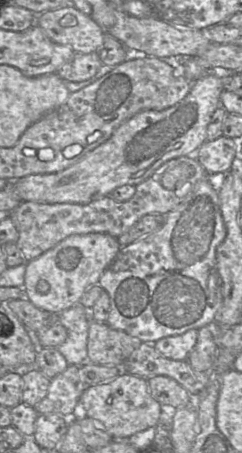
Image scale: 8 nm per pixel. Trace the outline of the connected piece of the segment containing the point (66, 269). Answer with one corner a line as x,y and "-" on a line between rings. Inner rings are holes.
90,233
67,237
39,257
26,263
25,298
37,308
54,314
71,308
79,303
88,287
99,282
102,273
115,259
120,248
117,238
108,234
-
41,280
49,284
49,291
46,294
37,291
37,284

